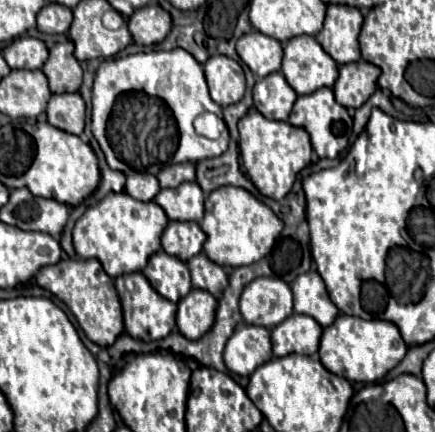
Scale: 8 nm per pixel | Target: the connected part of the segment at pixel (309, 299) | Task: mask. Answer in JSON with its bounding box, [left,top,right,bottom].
[291,271,339,327]

